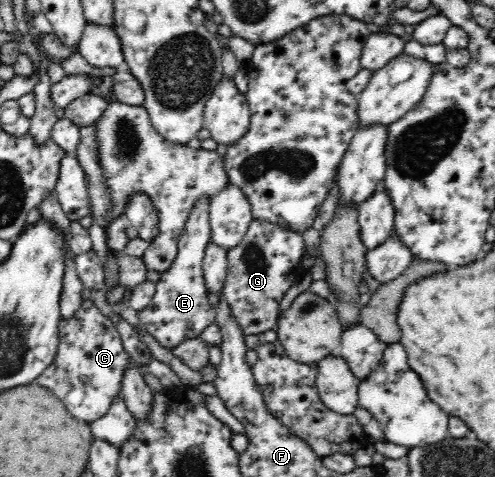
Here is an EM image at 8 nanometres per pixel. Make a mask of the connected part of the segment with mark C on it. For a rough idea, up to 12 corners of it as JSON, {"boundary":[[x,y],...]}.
{"boundary":[[87,300],[59,323],[35,383],[91,424],[143,377],[114,321]]}

